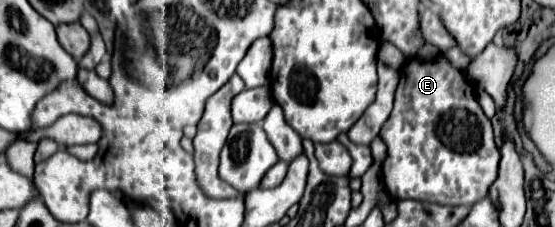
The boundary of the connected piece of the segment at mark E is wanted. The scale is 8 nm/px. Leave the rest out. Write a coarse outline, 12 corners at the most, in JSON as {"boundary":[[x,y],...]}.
{"boundary":[[443,55],[403,65],[381,129],[395,201],[473,205],[499,149]]}

